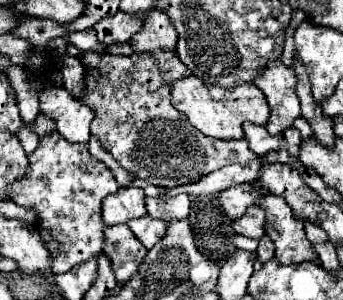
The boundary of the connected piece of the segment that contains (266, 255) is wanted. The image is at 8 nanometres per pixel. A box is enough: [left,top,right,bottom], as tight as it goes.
[257,235,273,263]

